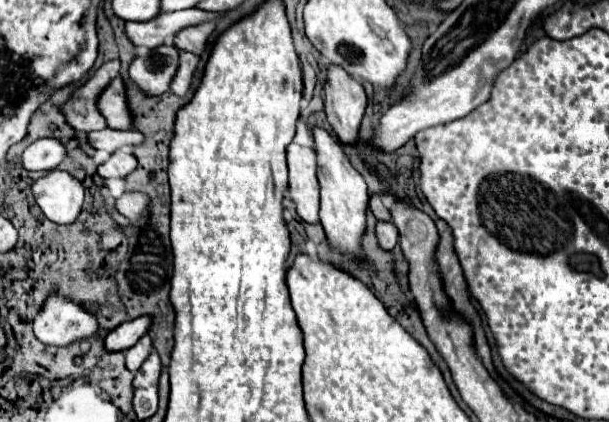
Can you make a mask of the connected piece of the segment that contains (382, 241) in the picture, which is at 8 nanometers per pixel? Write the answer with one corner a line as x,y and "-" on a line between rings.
378,221
376,223
376,239
378,239
378,245
386,251
392,251
398,243
398,229
394,227
394,223
384,223
384,221

